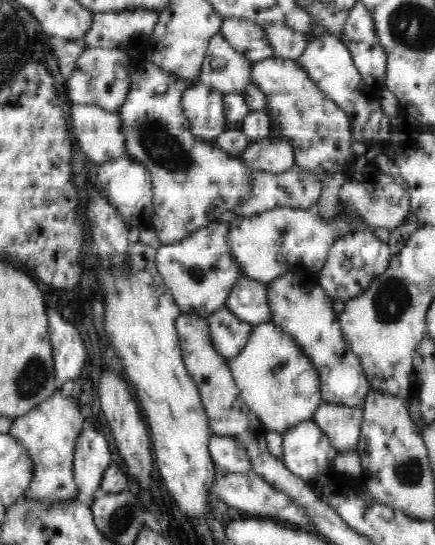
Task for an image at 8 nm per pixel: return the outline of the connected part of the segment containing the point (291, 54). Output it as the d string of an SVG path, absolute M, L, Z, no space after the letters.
M264 22L260 24L264 35L272 45L272 56L286 60L296 61L304 52L308 40L302 32L292 30L289 26Z

